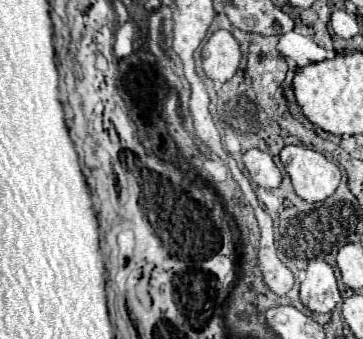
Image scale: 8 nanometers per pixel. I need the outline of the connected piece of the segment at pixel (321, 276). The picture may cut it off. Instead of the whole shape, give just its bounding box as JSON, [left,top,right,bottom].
[299,260,339,314]

